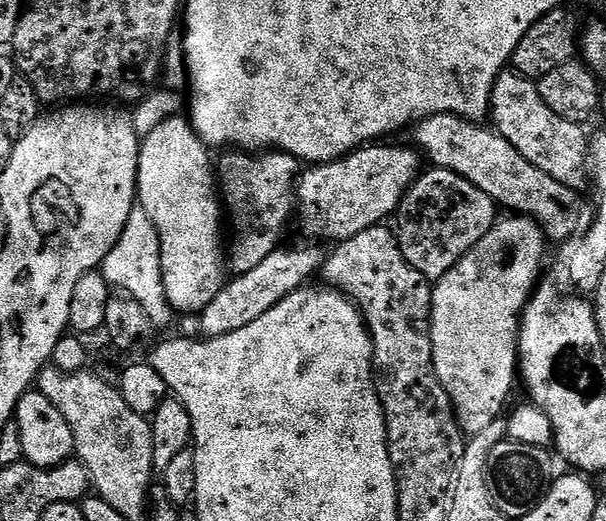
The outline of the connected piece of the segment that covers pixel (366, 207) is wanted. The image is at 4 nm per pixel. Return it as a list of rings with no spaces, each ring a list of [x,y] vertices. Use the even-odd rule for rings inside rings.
[[[368,145],[359,150],[335,159],[332,163],[311,165],[298,176],[297,179],[297,223],[303,226],[308,240],[332,239],[332,244],[338,245],[357,237],[357,233],[365,233],[365,229],[378,227],[384,221],[390,220],[399,208],[399,202],[405,193],[415,184],[421,174],[419,159],[421,155],[412,146],[383,147],[387,145]]]

